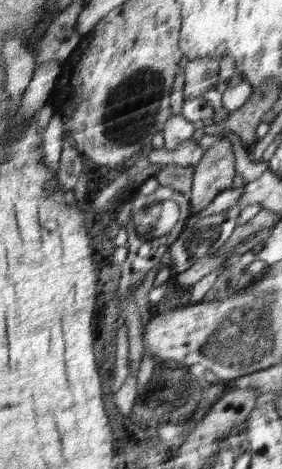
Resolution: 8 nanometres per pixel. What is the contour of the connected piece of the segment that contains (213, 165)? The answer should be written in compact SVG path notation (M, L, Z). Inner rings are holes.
M222 135L194 168L190 192L190 215L205 209L223 191L231 188L235 179L235 156L231 142Z

